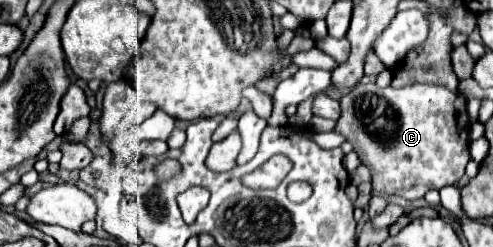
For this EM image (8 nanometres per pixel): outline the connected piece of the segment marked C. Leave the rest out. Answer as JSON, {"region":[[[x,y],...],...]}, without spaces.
{"region":[[[358,84],[340,98],[342,118],[336,132],[344,134],[372,170],[372,188],[379,193],[396,194],[406,200],[418,200],[428,190],[456,184],[470,162],[466,98],[434,84],[414,84],[406,88],[378,88],[376,84]]]}

